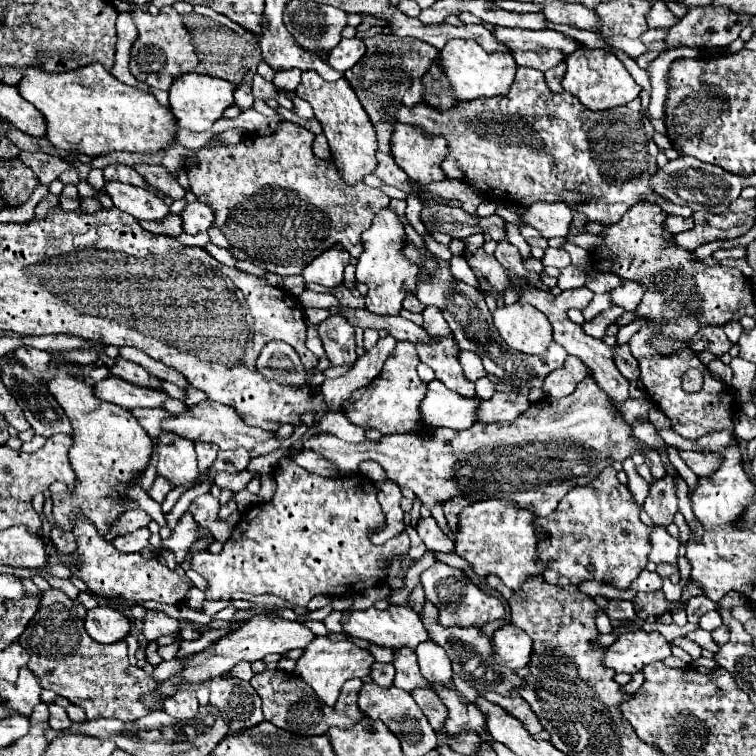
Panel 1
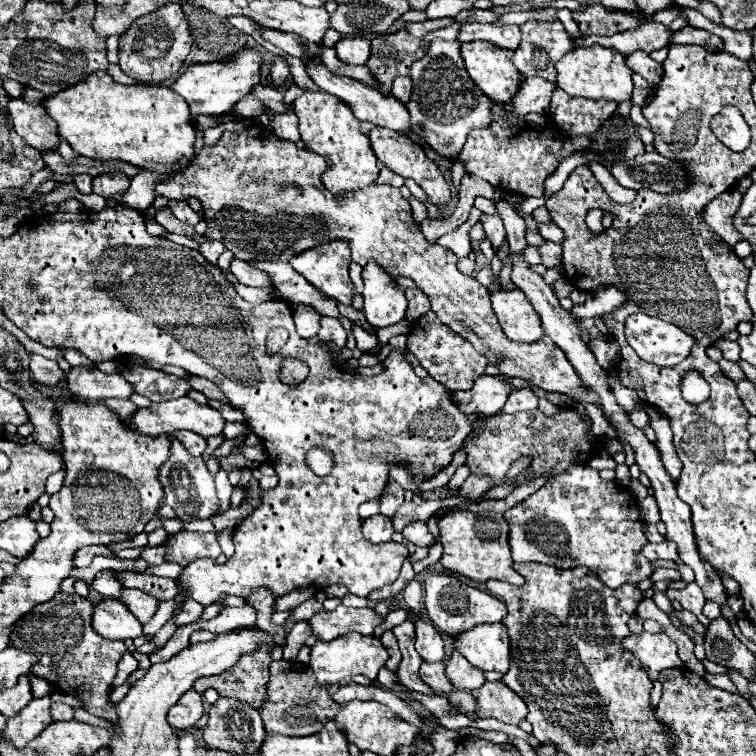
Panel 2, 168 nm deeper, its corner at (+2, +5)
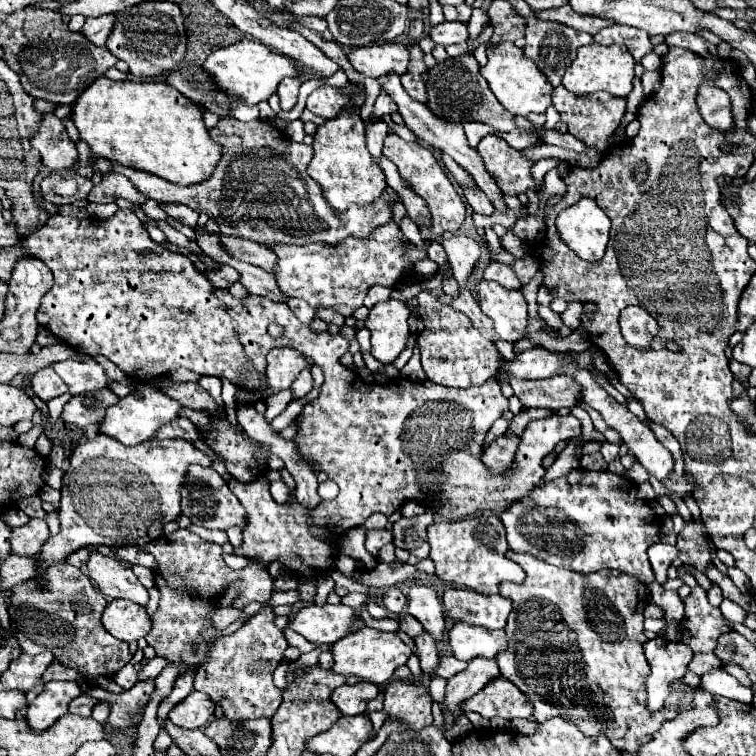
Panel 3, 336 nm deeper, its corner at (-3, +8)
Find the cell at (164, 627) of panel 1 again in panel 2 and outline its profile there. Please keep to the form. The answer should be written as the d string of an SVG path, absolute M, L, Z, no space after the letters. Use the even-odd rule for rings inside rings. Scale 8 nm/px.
M122 587L122 593L118 597L134 615L138 621L146 623L152 619L152 615L156 613L158 609L158 599L150 597L148 593L140 591L140 589L128 589L128 587Z

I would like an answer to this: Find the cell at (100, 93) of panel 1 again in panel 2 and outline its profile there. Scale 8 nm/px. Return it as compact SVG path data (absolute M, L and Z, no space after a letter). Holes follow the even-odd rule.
M92 73L74 87L68 87L44 101L48 115L58 123L58 133L62 139L70 143L70 147L84 157L100 159L100 161L124 161L134 167L164 173L166 167L186 169L196 153L194 153L194 121L188 109L188 103L168 87L150 87L150 85L120 85L108 73Z

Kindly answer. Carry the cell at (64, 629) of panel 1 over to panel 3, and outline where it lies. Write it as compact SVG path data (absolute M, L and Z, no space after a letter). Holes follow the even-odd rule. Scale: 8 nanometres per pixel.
M61 562L45 574L49 588L35 588L29 582L13 588L13 600L9 606L11 628L17 634L19 646L27 654L53 652L53 656L65 666L81 672L81 678L93 684L99 676L115 676L119 668L131 662L129 644L113 638L101 624L101 612L107 604L89 578L75 566Z

